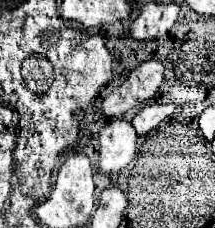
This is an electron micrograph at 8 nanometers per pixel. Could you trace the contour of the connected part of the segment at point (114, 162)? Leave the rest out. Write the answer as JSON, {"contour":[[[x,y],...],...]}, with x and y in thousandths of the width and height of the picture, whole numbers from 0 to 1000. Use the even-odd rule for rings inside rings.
{"contour":[[[521,531],[465,575],[465,741],[484,759],[558,759],[633,671],[633,575],[605,531]]]}

